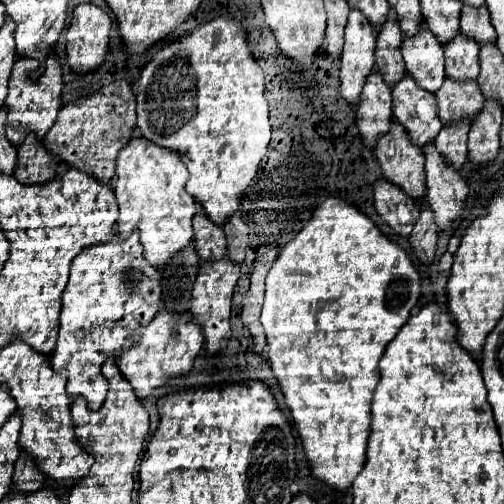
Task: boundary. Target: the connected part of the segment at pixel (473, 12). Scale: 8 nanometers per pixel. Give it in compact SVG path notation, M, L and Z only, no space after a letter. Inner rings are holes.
M462 7L462 17L460 17L460 33L470 35L476 43L494 43L496 31L490 23L490 15L486 7Z

